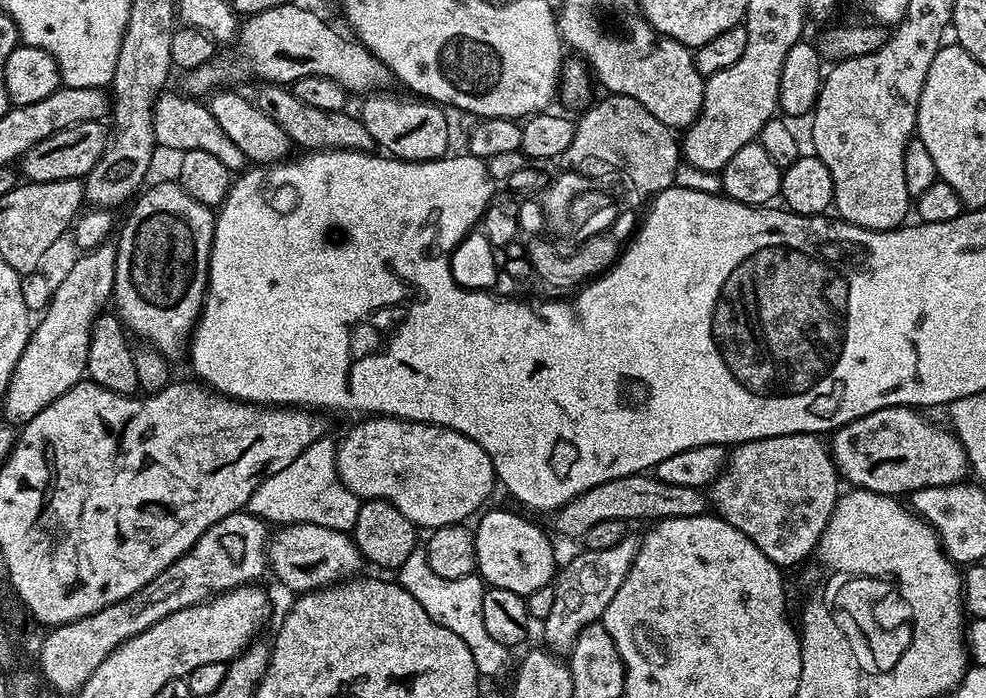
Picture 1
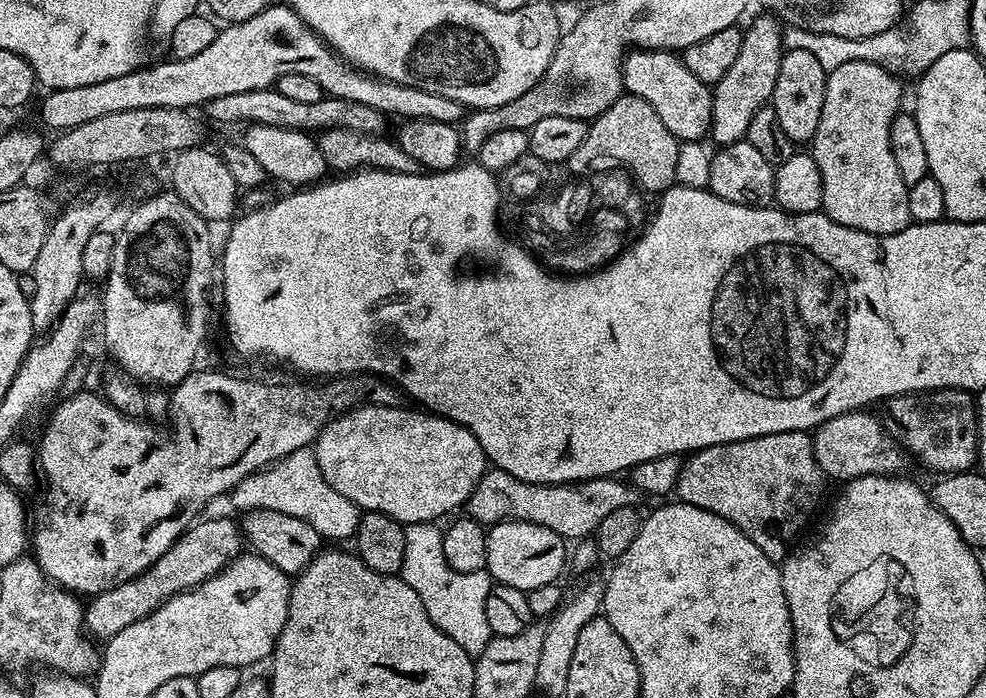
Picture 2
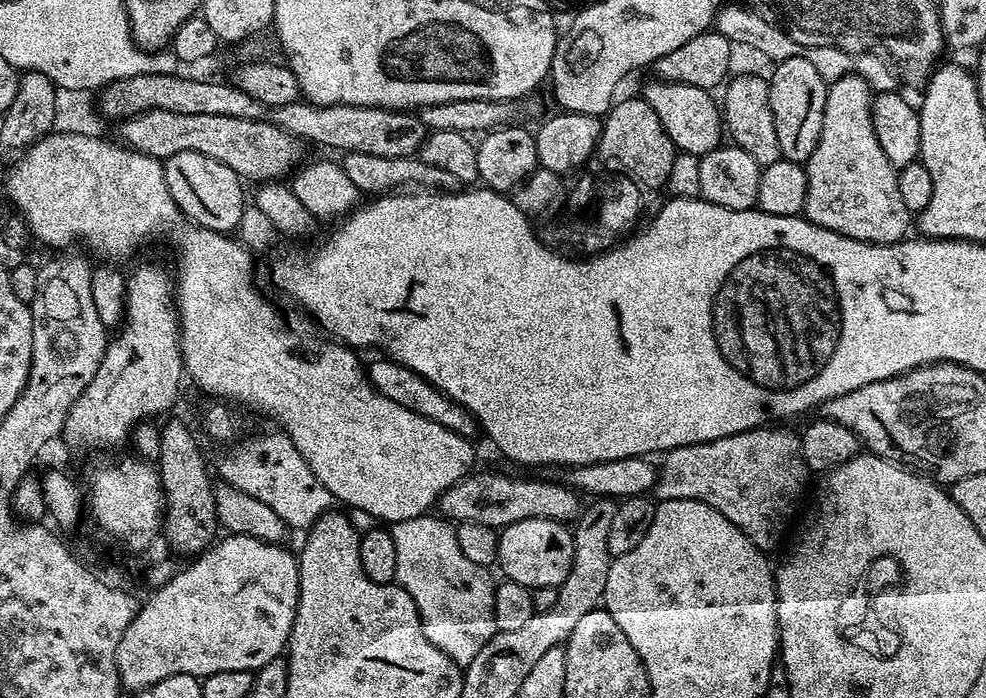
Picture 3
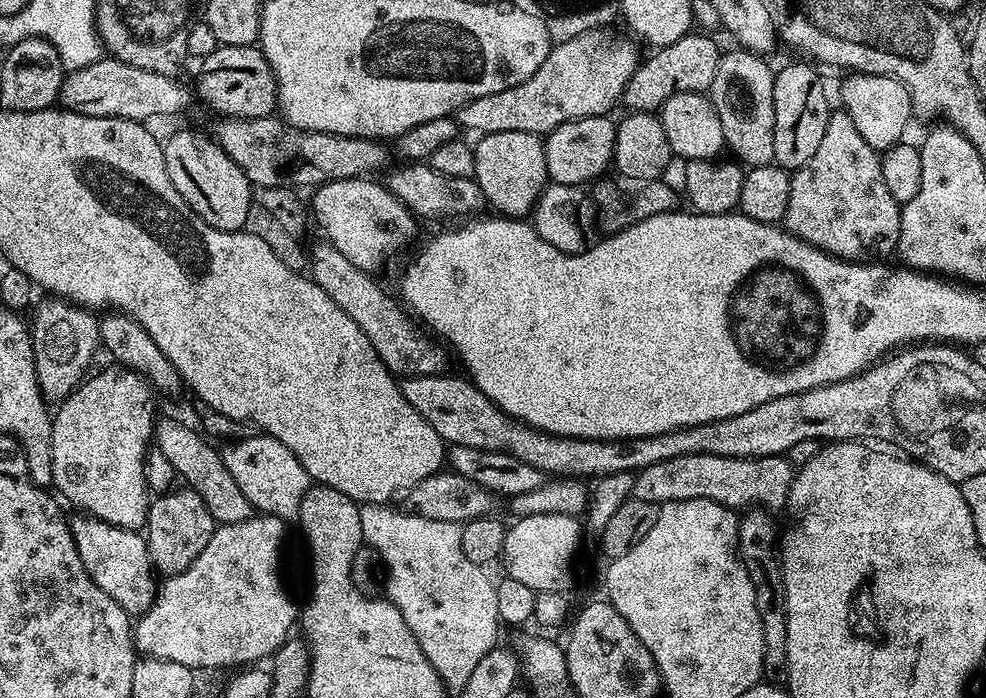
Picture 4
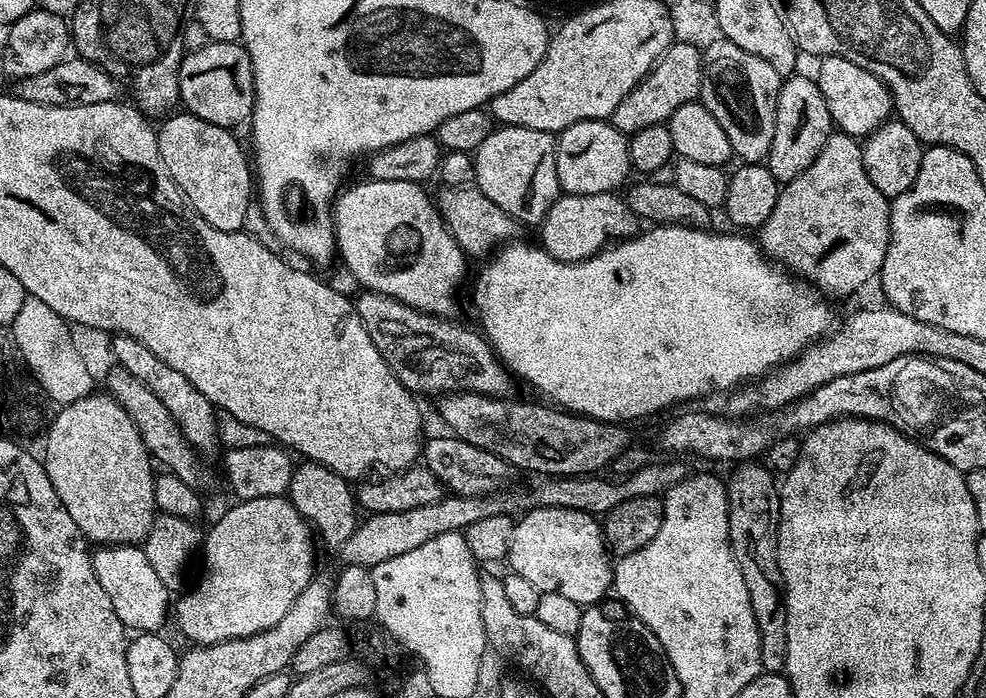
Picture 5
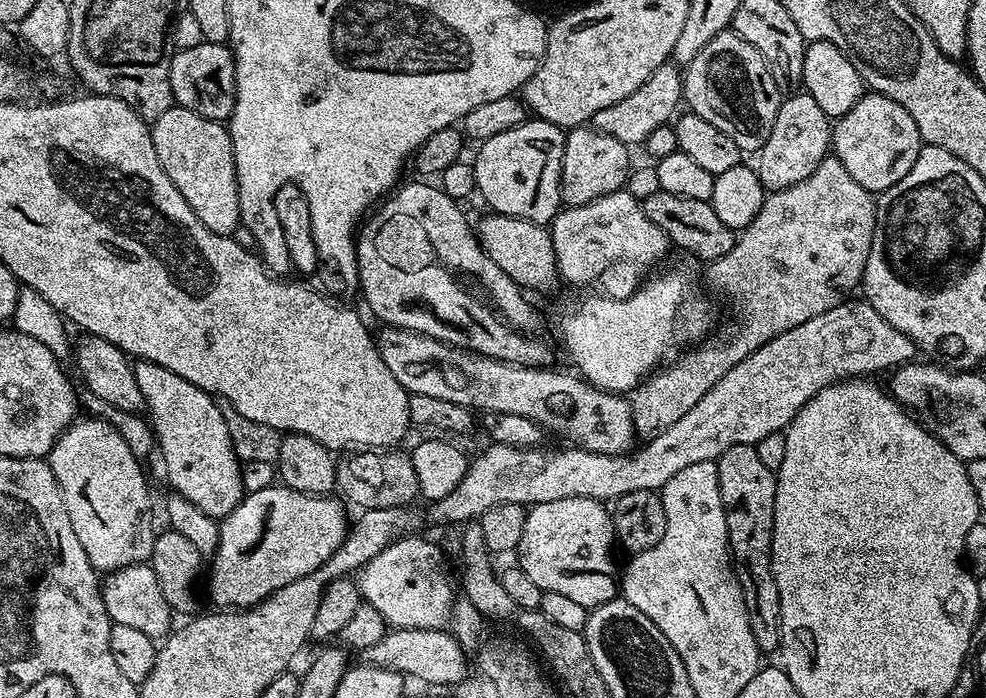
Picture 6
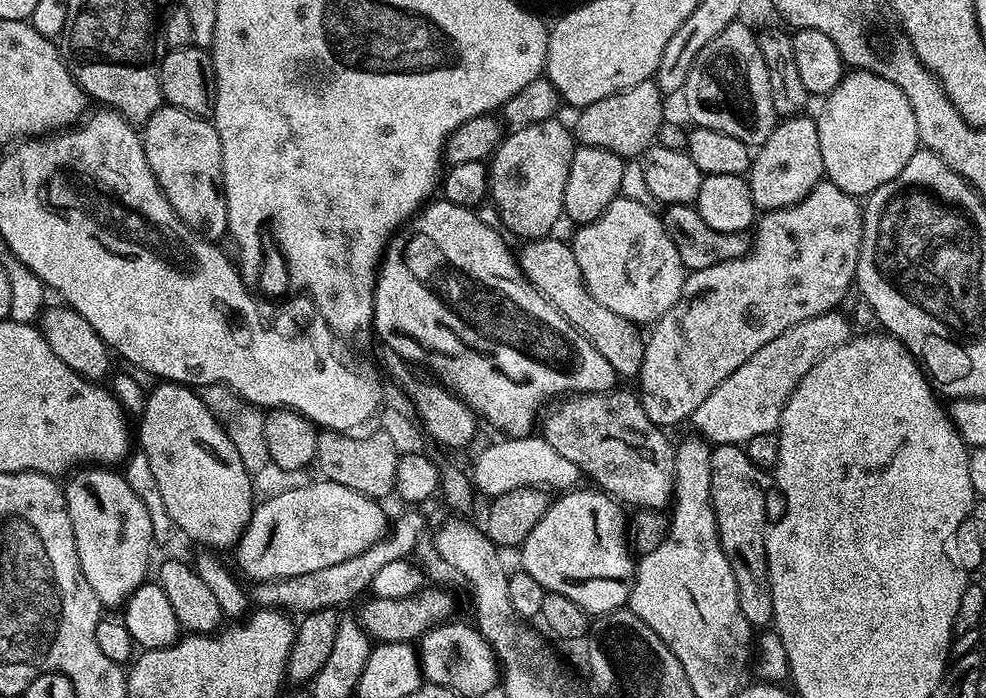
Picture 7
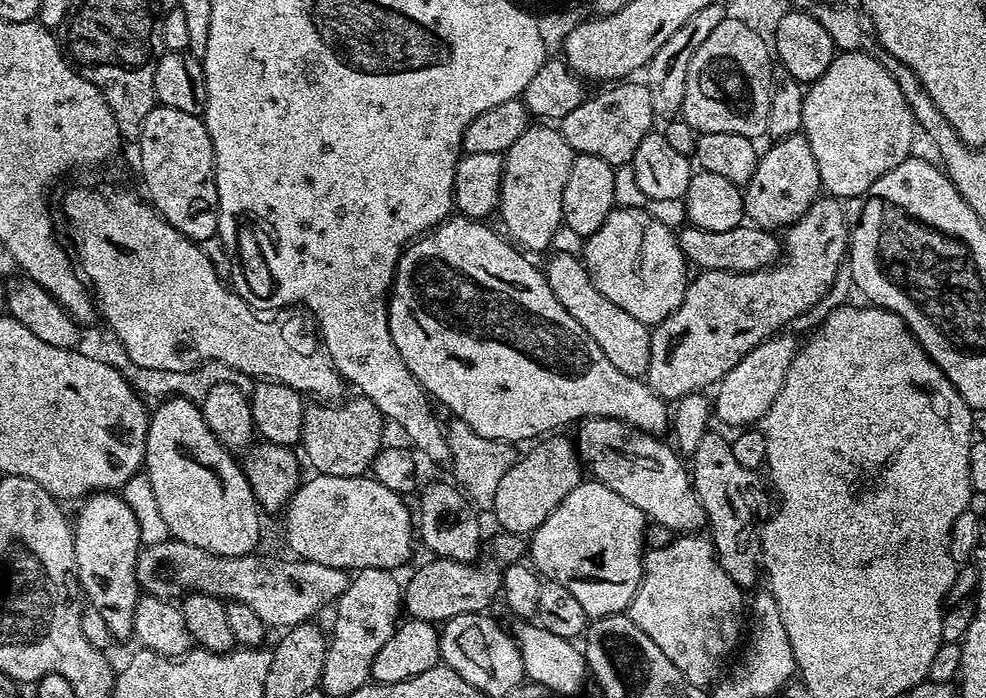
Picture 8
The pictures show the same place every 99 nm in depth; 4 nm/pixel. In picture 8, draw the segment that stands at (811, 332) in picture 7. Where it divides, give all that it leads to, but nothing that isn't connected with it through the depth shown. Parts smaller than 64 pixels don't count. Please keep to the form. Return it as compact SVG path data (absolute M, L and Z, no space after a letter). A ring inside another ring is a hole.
M777 334L769 339L763 340L734 370L726 373L720 379L714 396L714 416L716 420L726 422L730 426L738 426L743 429L745 426L755 425L763 421L764 415L770 410L774 398L778 398L778 390L782 390L786 370L790 370L790 362L798 351L798 340L788 334Z

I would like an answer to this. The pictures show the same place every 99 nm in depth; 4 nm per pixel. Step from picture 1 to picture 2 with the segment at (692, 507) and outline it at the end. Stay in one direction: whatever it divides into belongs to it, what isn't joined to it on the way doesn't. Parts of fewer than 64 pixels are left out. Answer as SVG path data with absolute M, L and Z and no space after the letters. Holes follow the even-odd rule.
M495 466L489 467L474 486L466 505L466 512L480 524L491 526L503 520L530 522L554 530L565 542L580 542L595 533L598 522L607 518L622 506L637 507L642 493L631 482L616 476L599 476L593 480L582 480L578 484L527 484L514 474Z

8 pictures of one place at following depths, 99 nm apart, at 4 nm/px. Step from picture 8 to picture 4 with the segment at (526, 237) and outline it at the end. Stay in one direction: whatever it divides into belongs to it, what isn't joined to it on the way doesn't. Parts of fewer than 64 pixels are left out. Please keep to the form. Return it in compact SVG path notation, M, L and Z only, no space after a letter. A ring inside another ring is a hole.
M499 132L489 136L481 135L477 140L480 141L475 141L474 144L474 179L482 190L487 207L501 216L527 217L536 207L538 198L549 183L543 139L534 132Z

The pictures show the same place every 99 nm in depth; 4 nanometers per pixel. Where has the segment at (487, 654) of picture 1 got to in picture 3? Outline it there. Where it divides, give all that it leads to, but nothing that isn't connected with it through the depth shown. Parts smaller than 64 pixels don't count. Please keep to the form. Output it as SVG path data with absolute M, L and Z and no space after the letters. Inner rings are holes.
M425 514L418 518L404 519L391 525L390 531L394 538L395 581L414 598L423 624L423 633L452 661L465 668L498 630L494 622L494 582L490 580L490 574L487 569L471 562L459 549L455 527L443 517Z

